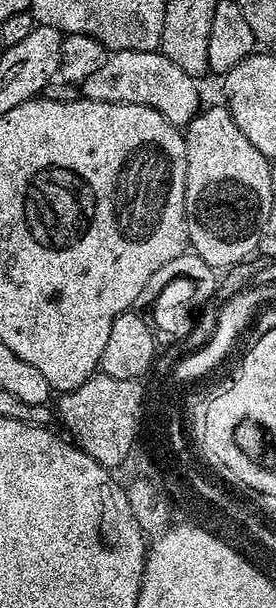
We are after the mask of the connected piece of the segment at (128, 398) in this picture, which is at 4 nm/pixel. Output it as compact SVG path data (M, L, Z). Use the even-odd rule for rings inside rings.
M96 374L74 391L66 391L60 396L55 407L55 415L61 418L66 427L68 438L76 443L78 449L87 453L99 465L110 469L128 457L137 443L141 431L141 410L145 407L145 391L135 379L120 379Z

